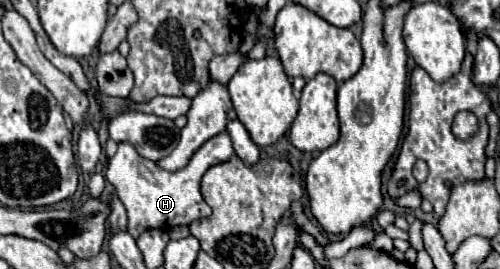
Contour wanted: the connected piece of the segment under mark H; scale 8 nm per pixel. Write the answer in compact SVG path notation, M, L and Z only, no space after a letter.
M220 132L206 140L200 150L192 154L188 164L176 172L168 172L158 164L152 164L152 160L142 158L140 154L136 154L134 146L118 144L118 152L108 160L105 177L114 188L120 190L120 200L128 212L128 232L138 238L144 230L150 228L166 230L180 224L188 226L198 218L210 216L210 206L200 194L200 178L210 166L226 162L230 156L234 156L234 148L226 132Z

